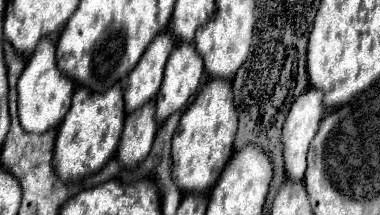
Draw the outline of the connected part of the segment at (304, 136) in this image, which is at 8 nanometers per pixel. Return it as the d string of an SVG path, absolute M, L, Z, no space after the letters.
M308 88L292 104L284 128L282 128L282 146L284 146L284 166L286 176L292 182L302 182L306 172L306 152L318 130L318 124L324 116L322 92Z

